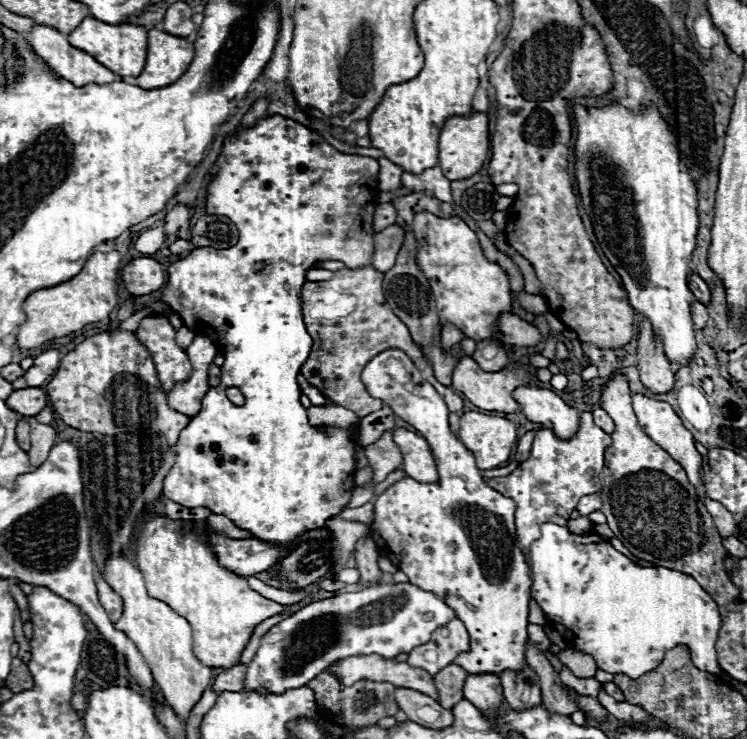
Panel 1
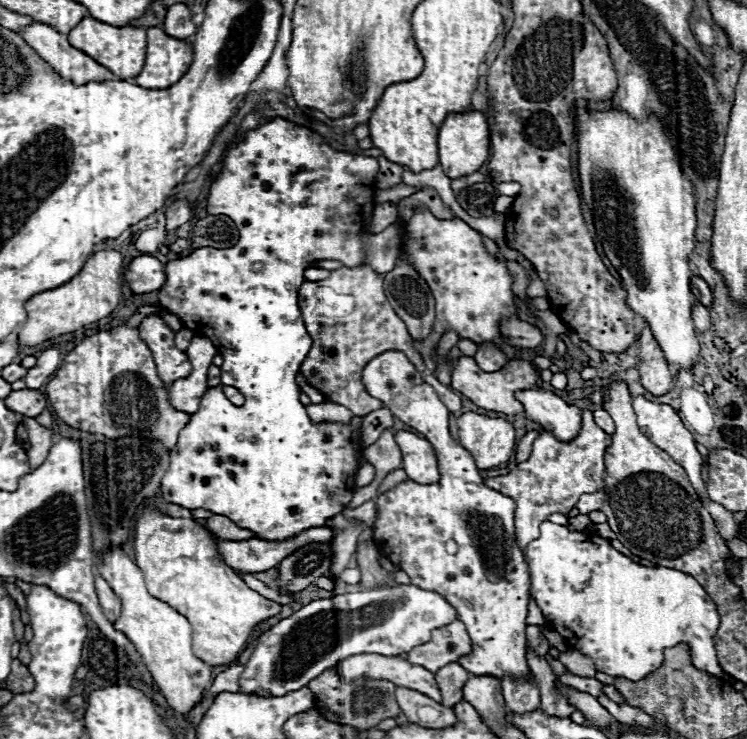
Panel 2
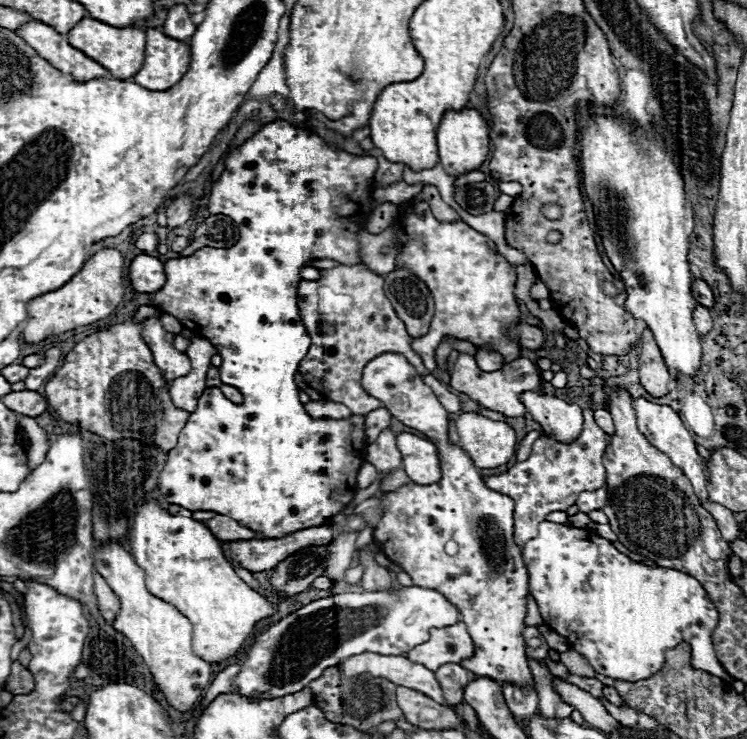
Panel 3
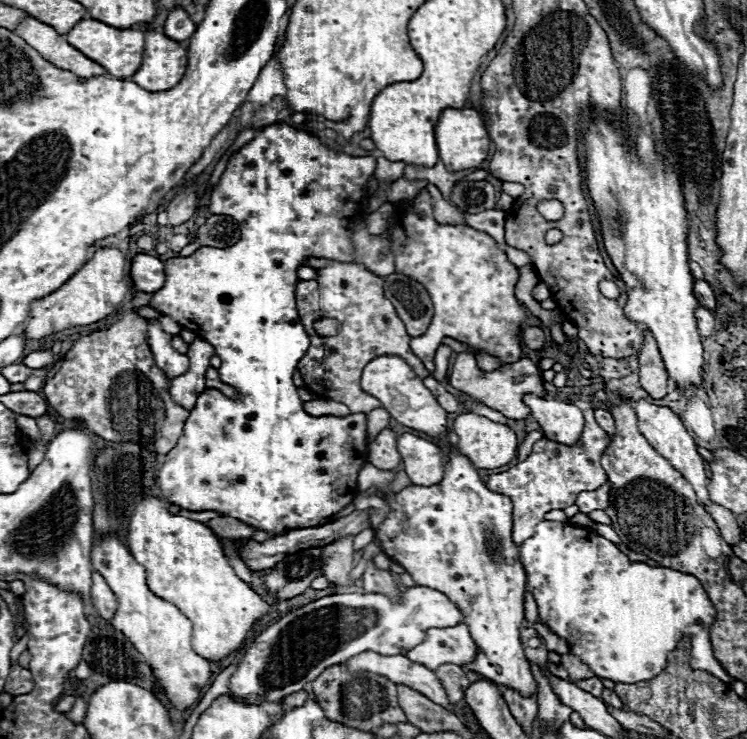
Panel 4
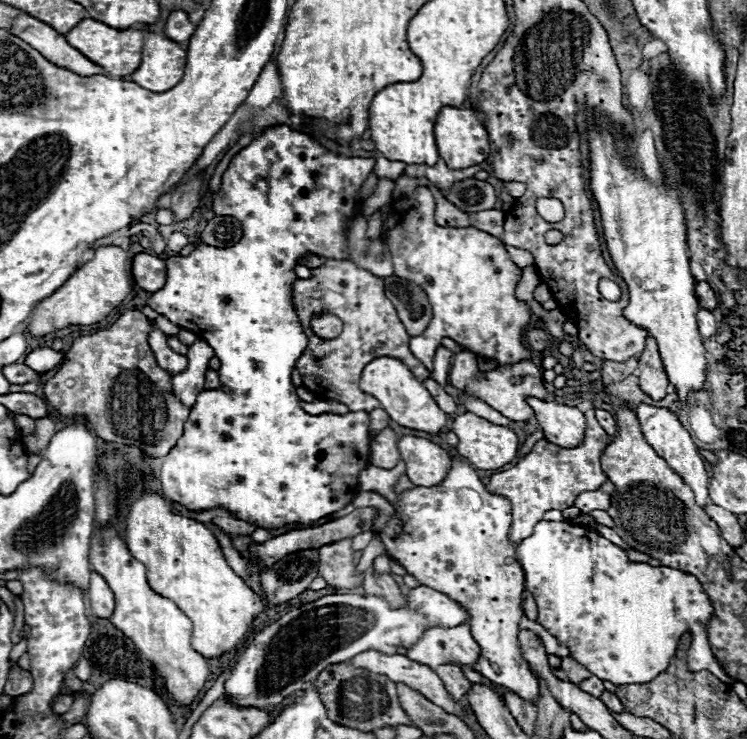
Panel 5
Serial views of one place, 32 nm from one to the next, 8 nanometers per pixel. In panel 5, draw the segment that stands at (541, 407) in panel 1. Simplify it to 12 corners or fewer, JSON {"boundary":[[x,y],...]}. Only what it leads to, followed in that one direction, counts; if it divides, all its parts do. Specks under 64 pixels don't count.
{"boundary":[[526,398],[544,436],[564,448],[584,438],[576,406]]}

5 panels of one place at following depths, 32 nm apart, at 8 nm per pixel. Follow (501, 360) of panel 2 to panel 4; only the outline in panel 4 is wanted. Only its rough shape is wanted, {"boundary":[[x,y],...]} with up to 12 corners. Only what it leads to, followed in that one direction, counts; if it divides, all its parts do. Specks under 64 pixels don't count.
{"boundary":[[480,352],[480,366],[484,372],[502,366],[498,356]]}

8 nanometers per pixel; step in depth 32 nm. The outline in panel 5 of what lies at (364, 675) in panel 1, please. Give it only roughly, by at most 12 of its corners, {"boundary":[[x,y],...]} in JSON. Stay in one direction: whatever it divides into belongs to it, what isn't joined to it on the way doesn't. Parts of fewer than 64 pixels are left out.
{"boundary":[[366,650],[350,660],[354,668],[384,674],[424,694],[456,716],[462,702],[448,696],[442,680],[424,664],[402,654]]}

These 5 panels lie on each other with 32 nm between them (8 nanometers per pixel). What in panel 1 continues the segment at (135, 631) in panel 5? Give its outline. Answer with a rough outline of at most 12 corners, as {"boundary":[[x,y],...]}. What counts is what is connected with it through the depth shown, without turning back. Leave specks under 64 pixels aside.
{"boundary":[[128,558],[104,578],[124,600],[116,622],[140,648],[166,702],[188,720],[212,668],[190,624],[146,594]]}

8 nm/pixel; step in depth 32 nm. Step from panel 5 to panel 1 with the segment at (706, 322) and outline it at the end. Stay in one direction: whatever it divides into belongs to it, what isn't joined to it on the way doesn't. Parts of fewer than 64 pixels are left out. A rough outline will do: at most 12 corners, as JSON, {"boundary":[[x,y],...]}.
{"boundary":[[692,304],[692,320],[698,328],[708,322],[706,306]]}

